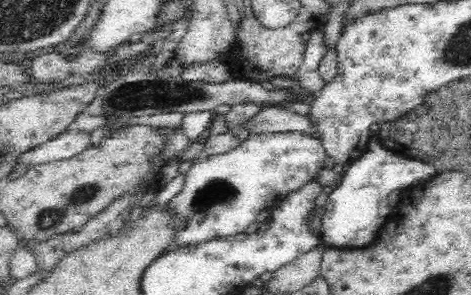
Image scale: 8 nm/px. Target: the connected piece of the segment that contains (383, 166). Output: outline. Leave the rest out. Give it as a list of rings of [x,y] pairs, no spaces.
[[[372,135],[367,140],[365,153],[349,163],[341,184],[328,197],[320,230],[323,244],[335,249],[357,249],[371,244],[390,214],[387,205],[389,194],[421,185],[435,176],[433,166],[393,155],[381,147],[376,136]]]

